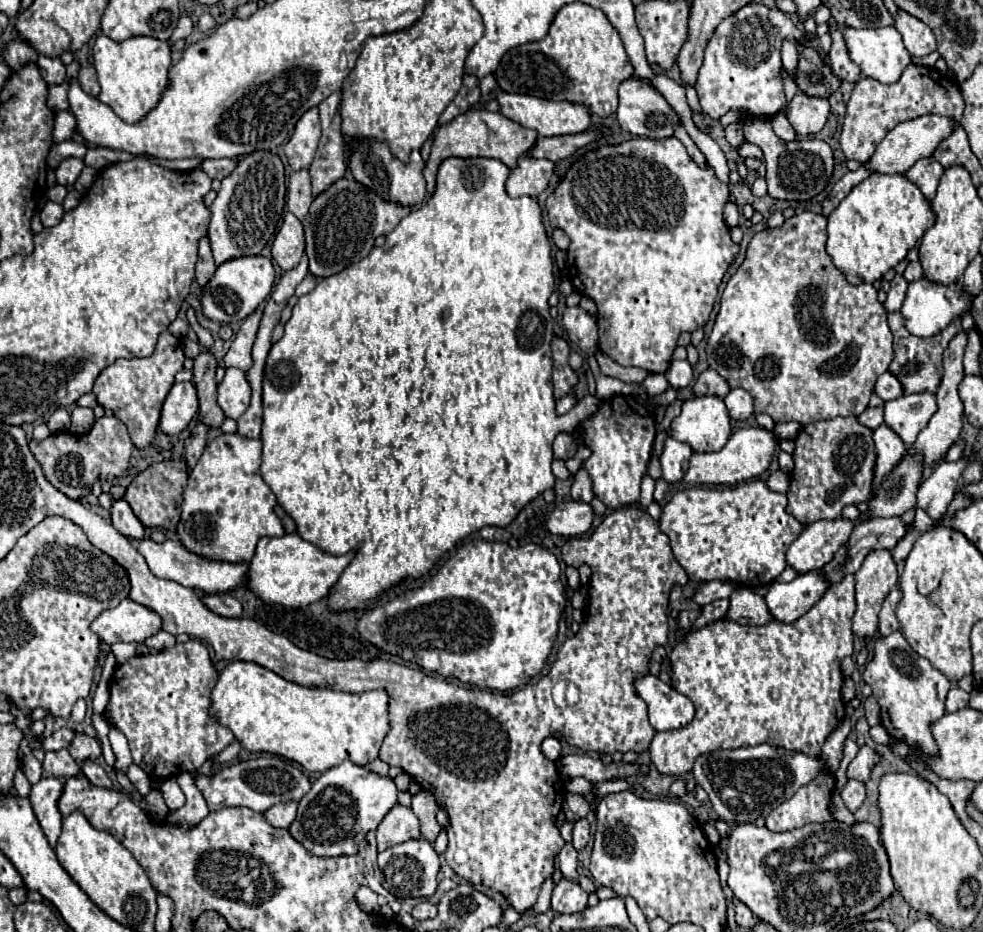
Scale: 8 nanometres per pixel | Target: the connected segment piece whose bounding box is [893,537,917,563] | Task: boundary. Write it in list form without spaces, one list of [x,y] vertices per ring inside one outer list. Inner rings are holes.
[[[905,537],[905,541],[901,541],[901,543],[893,549],[893,561],[895,561],[895,563],[905,561],[905,557],[907,557],[907,553],[911,551],[911,547],[913,547],[915,541],[917,541],[917,537]]]

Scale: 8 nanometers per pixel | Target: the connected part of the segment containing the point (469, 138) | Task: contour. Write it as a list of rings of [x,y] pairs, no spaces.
[[[469,109],[461,115],[457,115],[453,121],[439,125],[435,133],[431,135],[431,153],[425,163],[425,181],[427,181],[427,195],[431,197],[435,191],[435,175],[443,159],[447,157],[493,157],[503,161],[507,167],[517,167],[517,159],[521,155],[527,155],[539,135],[535,129],[527,129],[501,113],[491,113],[485,109]]]

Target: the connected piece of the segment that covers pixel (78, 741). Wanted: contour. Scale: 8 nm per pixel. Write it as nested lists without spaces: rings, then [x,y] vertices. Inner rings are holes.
[[[75,733],[67,751],[81,765],[85,759],[97,759],[101,755],[101,745],[97,739],[89,737],[87,733]]]

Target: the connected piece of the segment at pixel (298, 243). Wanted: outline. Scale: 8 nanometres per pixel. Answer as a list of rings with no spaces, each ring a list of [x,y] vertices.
[[[285,213],[283,225],[275,235],[275,241],[271,245],[273,261],[283,269],[291,271],[299,265],[299,259],[305,251],[305,237],[303,237],[303,225],[293,213]]]

